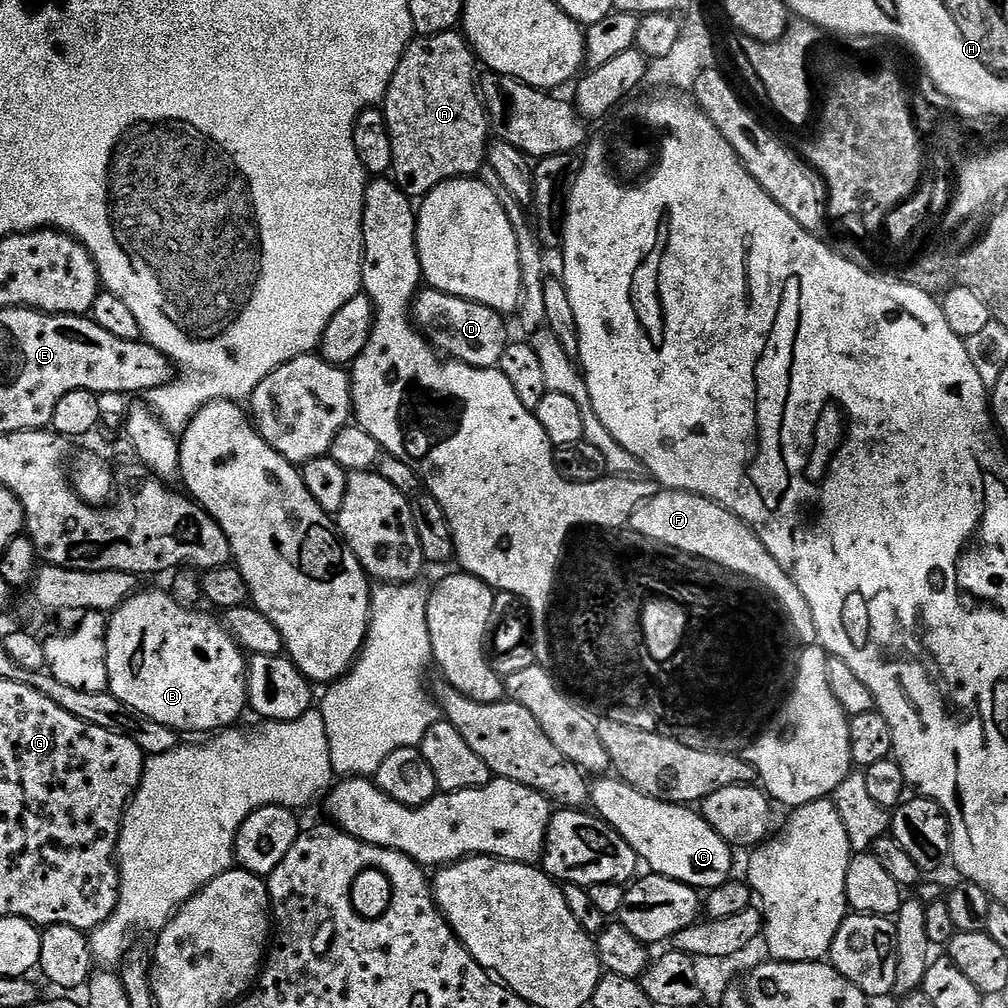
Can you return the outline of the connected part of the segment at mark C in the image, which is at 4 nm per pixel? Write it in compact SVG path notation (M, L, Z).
M608 778L597 779L600 781L597 784L595 781L590 788L590 804L595 815L622 834L653 873L676 879L697 890L711 890L733 879L732 845L712 829L710 822L706 822L695 807L647 796L619 778L604 779Z

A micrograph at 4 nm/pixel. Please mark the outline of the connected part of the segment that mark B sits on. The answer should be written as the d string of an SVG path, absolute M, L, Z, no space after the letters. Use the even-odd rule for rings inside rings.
M171 591L144 592L136 595L107 617L105 634L106 670L109 671L107 691L114 698L134 706L138 714L175 728L177 733L228 730L248 708L248 660L246 653L219 619L195 607L179 605Z

